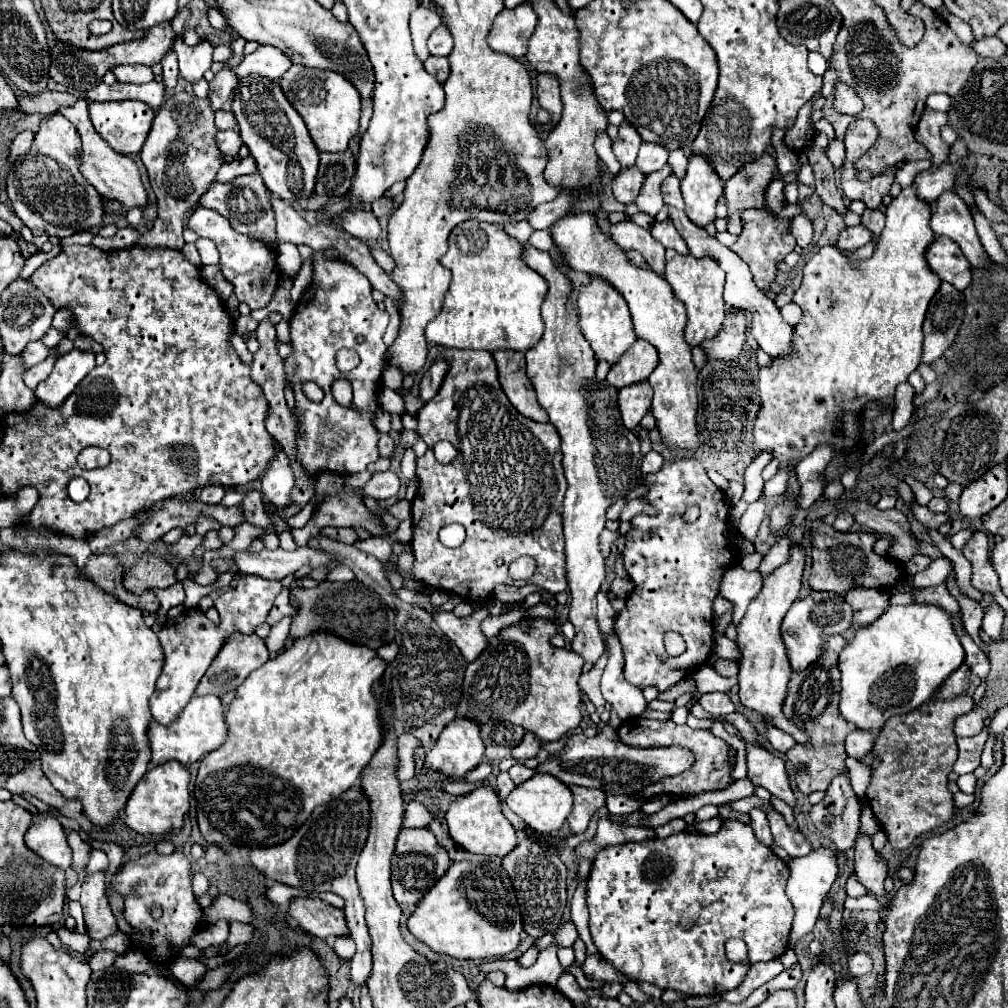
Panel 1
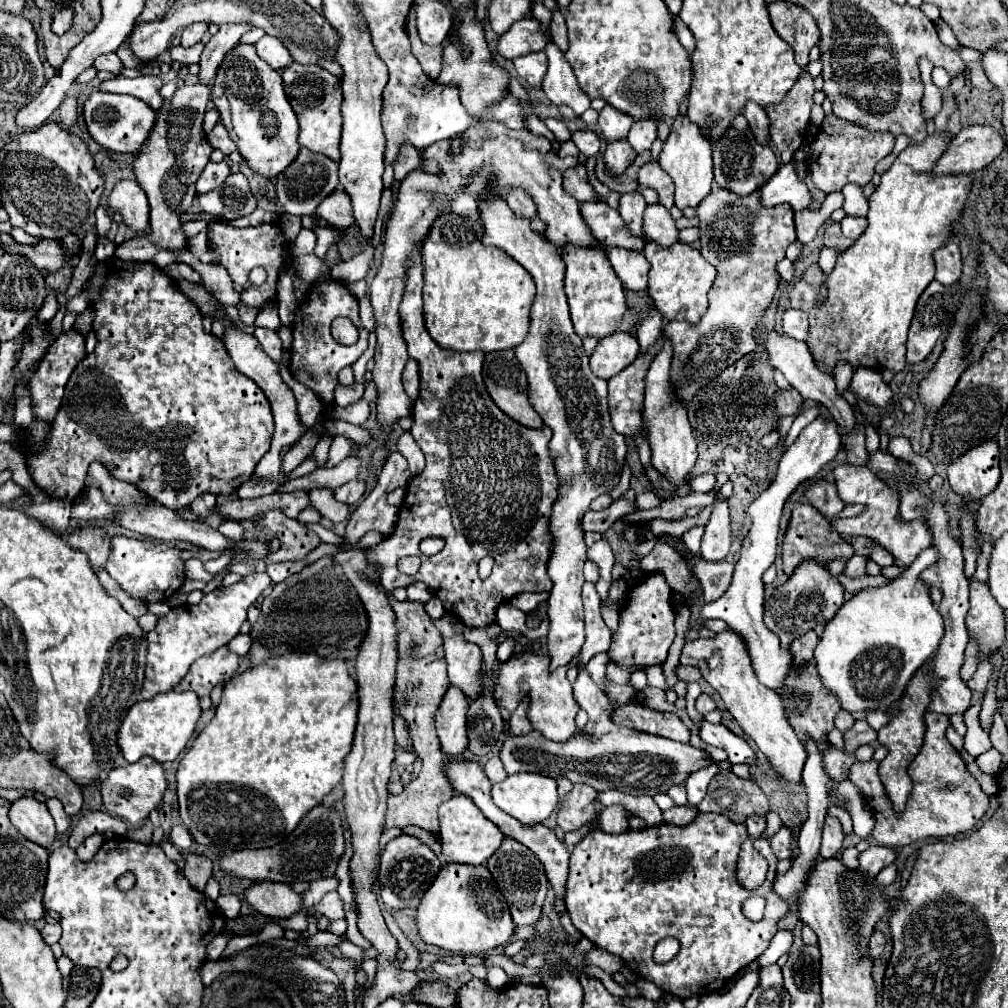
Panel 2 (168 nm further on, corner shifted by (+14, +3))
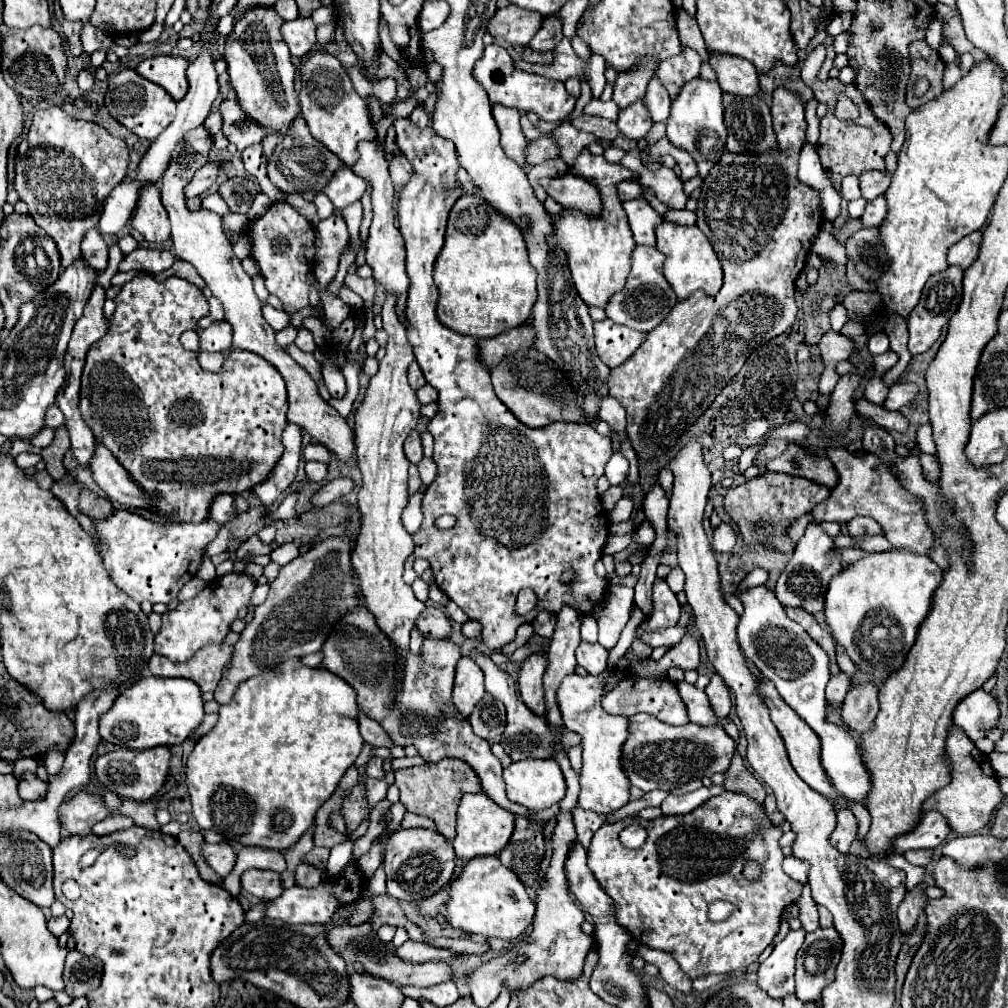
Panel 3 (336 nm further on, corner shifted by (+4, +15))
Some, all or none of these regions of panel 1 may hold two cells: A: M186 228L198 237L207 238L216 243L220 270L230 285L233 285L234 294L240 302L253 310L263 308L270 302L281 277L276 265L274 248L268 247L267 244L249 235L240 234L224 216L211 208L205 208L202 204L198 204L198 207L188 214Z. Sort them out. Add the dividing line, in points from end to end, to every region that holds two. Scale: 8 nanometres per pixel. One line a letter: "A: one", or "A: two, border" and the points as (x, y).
A: one

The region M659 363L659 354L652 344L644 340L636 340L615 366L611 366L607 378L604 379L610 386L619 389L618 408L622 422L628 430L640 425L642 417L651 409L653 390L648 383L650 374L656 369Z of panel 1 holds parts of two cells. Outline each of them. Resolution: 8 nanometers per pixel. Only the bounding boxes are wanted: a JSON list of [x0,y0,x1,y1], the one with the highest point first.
[[607,340,659,389],[618,381,653,430]]

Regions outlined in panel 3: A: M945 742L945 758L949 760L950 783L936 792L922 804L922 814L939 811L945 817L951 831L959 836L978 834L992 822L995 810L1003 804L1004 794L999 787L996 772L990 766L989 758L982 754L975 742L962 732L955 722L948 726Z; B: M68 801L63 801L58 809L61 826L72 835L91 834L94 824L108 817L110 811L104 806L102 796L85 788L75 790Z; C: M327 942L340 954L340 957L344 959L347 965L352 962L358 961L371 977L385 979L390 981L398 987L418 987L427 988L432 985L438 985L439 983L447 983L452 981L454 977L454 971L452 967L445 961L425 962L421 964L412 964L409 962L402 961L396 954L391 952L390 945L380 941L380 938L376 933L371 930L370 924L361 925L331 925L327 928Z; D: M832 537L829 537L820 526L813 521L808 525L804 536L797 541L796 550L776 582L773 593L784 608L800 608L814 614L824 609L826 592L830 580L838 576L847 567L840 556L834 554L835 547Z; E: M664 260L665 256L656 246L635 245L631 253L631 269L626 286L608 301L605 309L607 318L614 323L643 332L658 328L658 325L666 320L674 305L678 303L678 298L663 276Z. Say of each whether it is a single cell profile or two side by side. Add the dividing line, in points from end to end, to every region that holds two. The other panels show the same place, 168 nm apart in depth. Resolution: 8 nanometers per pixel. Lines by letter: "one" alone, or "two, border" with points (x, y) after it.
A: one
B: one
C: one
D: one
E: one

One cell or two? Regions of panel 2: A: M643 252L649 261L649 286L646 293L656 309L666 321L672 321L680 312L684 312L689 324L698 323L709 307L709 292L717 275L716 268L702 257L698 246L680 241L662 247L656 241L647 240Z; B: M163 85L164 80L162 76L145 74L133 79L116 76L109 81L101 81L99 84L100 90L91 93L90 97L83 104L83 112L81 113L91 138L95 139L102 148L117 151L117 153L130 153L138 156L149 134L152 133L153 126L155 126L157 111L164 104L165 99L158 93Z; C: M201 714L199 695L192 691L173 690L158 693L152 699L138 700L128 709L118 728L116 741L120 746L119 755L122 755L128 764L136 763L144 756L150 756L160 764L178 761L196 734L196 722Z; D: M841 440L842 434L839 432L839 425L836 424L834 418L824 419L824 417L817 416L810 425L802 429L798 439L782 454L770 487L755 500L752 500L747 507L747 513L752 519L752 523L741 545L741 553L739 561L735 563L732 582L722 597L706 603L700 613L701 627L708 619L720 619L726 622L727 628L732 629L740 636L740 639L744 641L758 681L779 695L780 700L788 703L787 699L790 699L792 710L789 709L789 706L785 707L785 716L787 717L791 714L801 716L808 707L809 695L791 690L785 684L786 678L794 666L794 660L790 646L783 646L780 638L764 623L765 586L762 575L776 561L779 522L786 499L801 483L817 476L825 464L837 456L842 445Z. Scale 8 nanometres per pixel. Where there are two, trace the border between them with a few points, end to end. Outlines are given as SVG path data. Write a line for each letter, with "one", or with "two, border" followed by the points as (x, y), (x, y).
A: one
B: two, border (100, 90), (136, 96), (145, 101), (156, 112)
C: one
D: one

